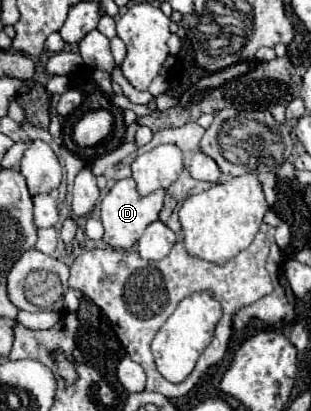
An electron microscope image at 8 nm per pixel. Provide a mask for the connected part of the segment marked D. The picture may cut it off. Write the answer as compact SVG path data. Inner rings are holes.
M132 178L118 180L114 184L114 188L100 202L100 218L104 224L104 238L102 240L114 248L124 248L124 250L132 248L138 242L138 238L144 234L146 226L158 220L158 214L164 204L164 196L166 196L164 188L158 188L156 192L152 192L148 196L140 196L136 192L136 182Z

